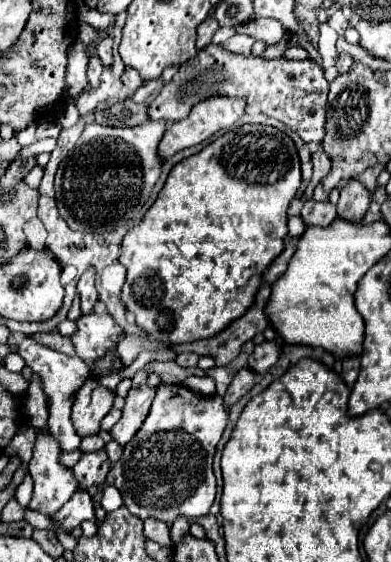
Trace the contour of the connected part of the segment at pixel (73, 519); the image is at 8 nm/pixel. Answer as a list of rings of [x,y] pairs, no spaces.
[[[76,490],[70,498],[70,502],[66,502],[66,506],[62,506],[62,510],[58,510],[56,516],[52,516],[58,526],[62,526],[66,532],[70,532],[72,528],[80,526],[84,520],[96,522],[94,516],[94,504],[92,504],[92,496],[86,490]]]

